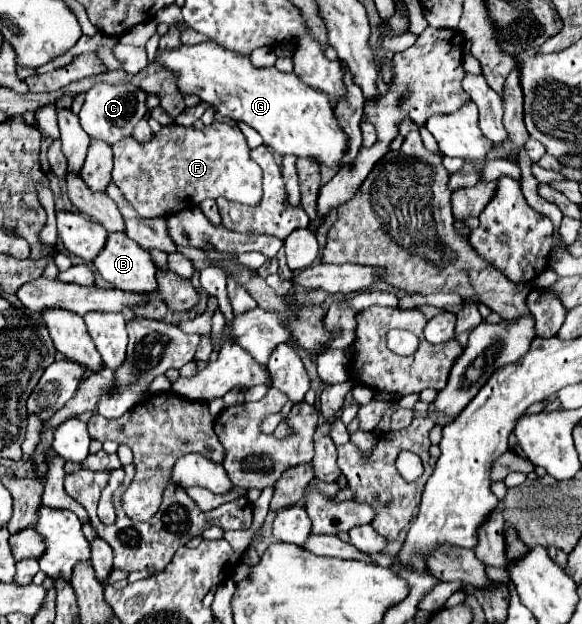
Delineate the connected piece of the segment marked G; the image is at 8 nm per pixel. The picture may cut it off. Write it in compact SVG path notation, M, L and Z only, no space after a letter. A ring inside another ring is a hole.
M203 41L195 45L179 45L177 49L159 49L155 63L177 75L177 87L183 95L197 95L201 101L217 107L223 117L243 121L253 127L265 141L281 155L293 153L297 157L315 157L321 165L337 165L347 149L347 135L339 129L331 101L325 93L305 85L295 73L281 73L275 67L255 67L249 55L241 55L225 49L215 41Z

